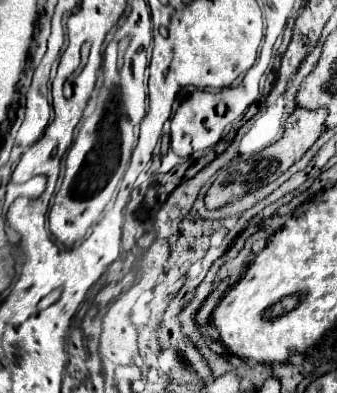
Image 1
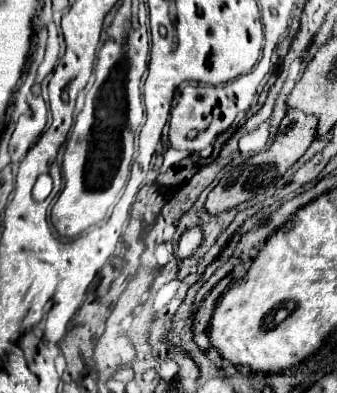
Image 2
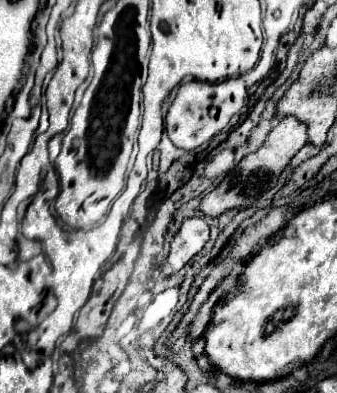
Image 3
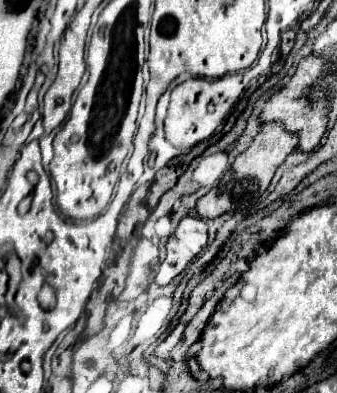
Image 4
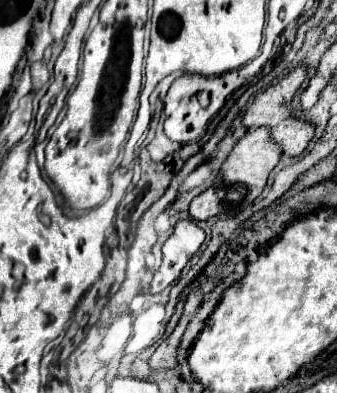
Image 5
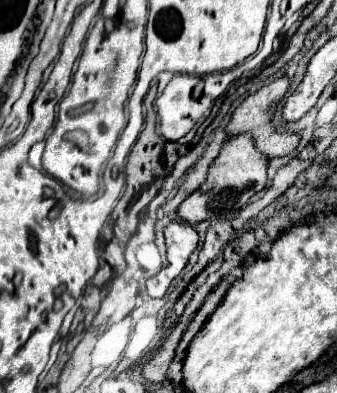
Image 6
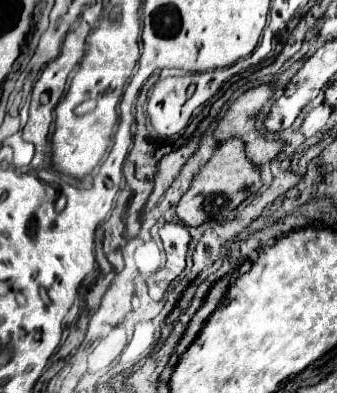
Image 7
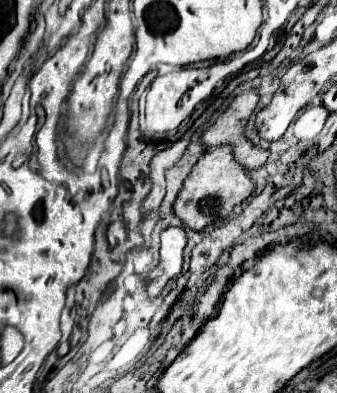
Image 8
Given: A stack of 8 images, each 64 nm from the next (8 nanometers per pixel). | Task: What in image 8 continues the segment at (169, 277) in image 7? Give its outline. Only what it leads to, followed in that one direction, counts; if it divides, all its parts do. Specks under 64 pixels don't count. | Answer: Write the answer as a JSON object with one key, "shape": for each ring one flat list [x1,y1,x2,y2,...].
{"shape":[[166,228,162,232,162,248,160,248,160,262,158,266,148,274,148,282,146,282,146,292,150,298,156,298,166,282,176,276,182,268,182,252,186,246,186,234,182,228]]}

